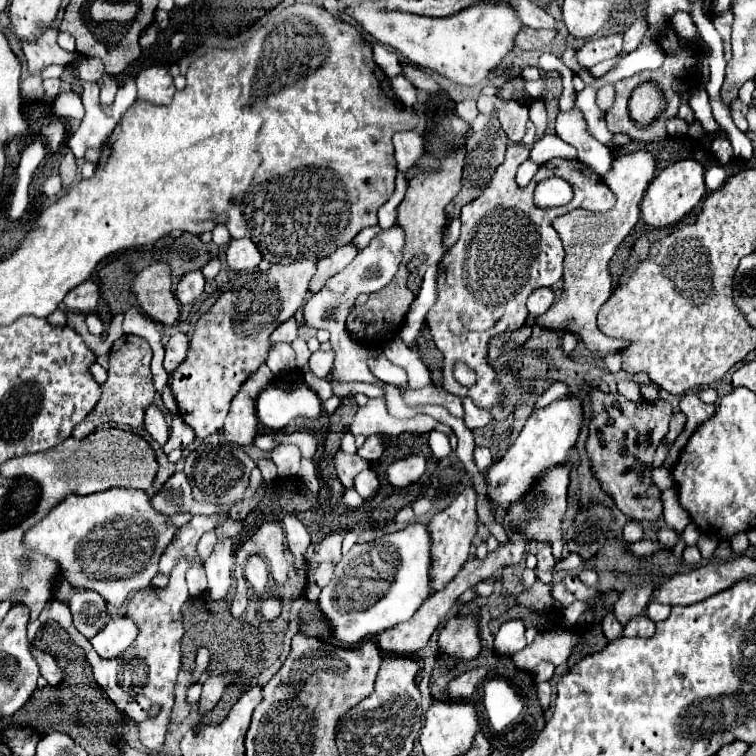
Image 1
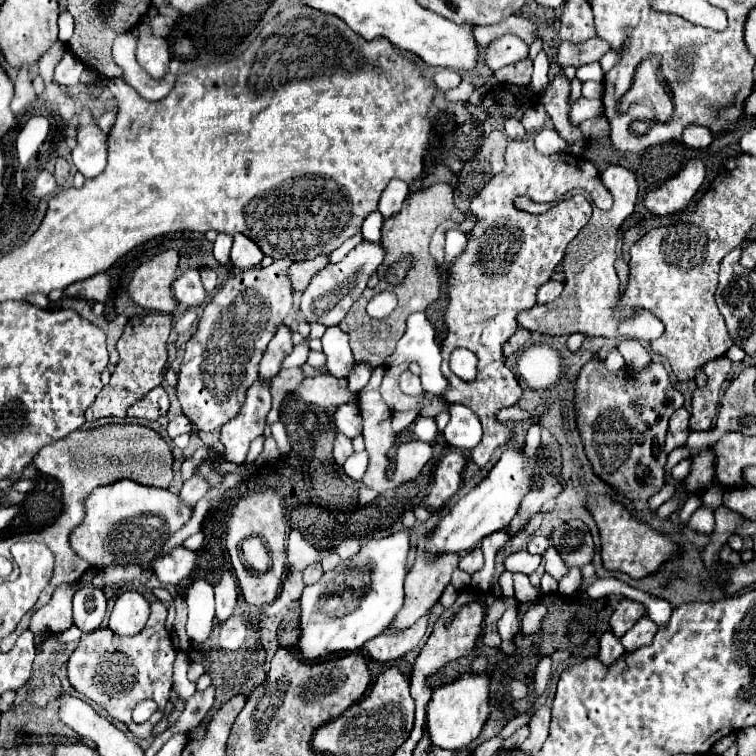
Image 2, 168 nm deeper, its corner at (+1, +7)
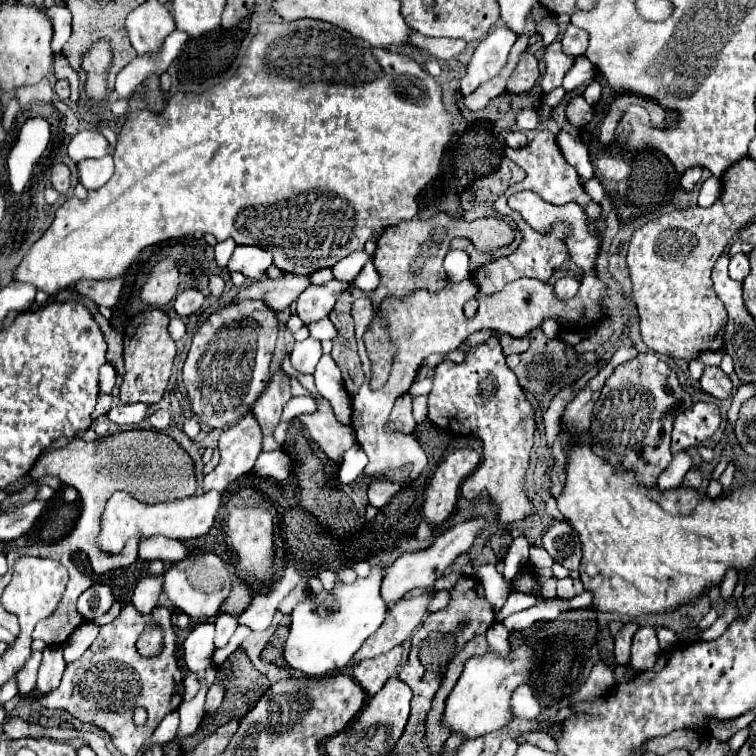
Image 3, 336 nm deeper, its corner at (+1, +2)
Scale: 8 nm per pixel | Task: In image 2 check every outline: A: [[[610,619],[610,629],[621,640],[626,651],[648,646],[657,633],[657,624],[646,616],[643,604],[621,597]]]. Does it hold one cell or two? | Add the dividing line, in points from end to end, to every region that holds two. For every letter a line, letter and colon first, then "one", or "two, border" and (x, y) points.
A: two, border (645, 615), (632, 626), (619, 638)

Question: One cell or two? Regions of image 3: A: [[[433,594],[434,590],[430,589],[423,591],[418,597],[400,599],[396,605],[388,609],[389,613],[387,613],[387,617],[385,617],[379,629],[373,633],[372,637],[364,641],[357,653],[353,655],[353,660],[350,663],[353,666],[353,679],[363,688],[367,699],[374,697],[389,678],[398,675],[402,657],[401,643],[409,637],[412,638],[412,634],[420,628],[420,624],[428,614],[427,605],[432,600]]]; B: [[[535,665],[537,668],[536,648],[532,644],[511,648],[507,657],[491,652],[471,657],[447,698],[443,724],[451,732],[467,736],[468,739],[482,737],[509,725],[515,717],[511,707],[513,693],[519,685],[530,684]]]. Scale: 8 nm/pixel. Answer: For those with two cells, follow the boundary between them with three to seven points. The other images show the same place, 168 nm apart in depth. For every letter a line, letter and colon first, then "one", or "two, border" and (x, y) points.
A: two, border (400, 646), (397, 645), (377, 656), (359, 661), (353, 666)
B: one

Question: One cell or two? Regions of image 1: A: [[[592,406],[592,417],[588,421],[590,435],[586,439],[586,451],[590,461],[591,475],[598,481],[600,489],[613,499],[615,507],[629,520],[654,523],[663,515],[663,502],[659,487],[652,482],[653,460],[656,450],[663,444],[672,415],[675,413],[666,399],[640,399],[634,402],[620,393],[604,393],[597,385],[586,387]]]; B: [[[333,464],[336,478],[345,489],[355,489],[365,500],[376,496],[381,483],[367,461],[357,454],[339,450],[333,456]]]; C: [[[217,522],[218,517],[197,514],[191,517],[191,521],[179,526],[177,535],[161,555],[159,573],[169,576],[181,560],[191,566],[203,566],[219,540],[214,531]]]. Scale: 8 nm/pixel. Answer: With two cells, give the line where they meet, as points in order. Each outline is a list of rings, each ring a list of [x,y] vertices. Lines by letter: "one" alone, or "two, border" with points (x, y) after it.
A: one
B: two, border (368, 468), (364, 467), (353, 477), (353, 488)
C: two, border (213, 530), (206, 531), (196, 544), (197, 554), (204, 560)

